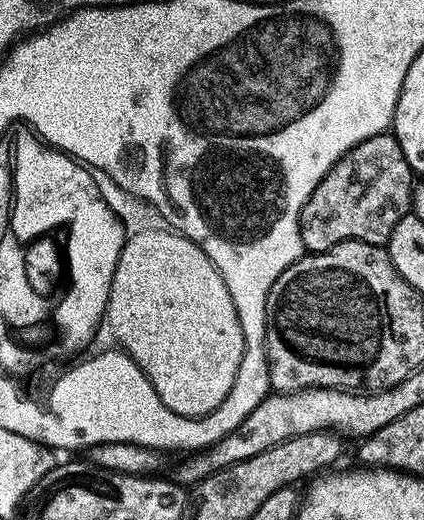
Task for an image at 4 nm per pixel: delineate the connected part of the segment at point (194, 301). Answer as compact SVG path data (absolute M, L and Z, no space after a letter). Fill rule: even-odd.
M148 229L135 230L123 245L119 261L115 265L107 307L110 310L110 323L113 324L114 331L117 331L117 337L122 339L122 342L128 343L130 350L134 351L135 358L142 363L142 366L147 366L147 372L151 374L151 379L154 379L152 385L158 394L158 400L169 403L170 407L177 408L177 415L185 415L188 419L211 415L226 400L236 381L236 373L240 369L240 361L246 349L246 339L243 337L243 327L238 320L235 302L228 293L228 285L224 285L224 277L220 277L216 265L212 265L211 259L194 242L173 229L167 229L166 232L148 231Z

